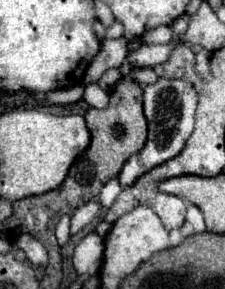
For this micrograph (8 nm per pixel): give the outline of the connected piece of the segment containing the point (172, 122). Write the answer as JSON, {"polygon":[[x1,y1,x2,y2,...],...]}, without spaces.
{"polygon":[[158,78,154,84,144,86,144,114,148,120,148,142,146,146,128,158,122,172,118,174,122,186,132,186,142,174,152,170,154,166,160,166,180,154,186,140,190,138,194,130,194,112,198,106,198,94,196,88,186,80,174,80,174,78]]}

